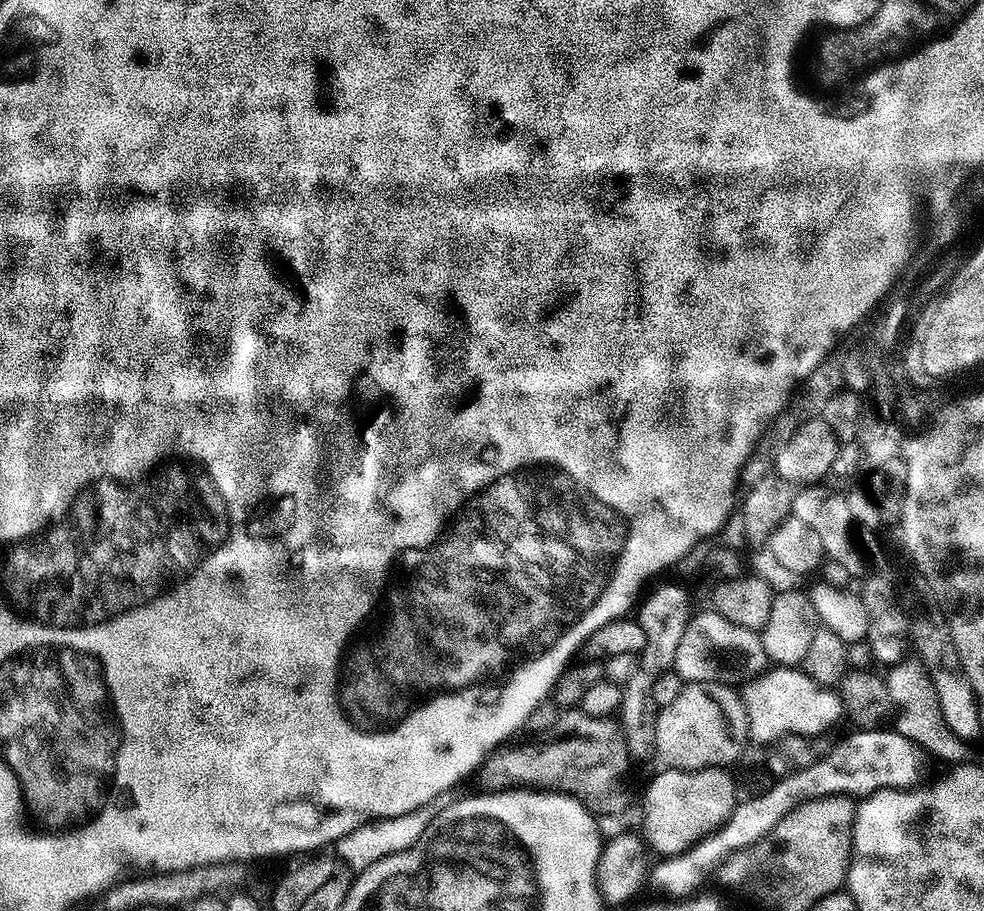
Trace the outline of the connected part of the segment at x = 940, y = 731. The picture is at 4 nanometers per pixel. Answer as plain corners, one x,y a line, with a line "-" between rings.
904,658
889,667
886,674
887,699
893,709
897,708
895,731
905,736
911,744
925,753
933,752
936,756
952,756
958,747
957,741
946,734
940,708
936,705
936,695
924,665
915,658

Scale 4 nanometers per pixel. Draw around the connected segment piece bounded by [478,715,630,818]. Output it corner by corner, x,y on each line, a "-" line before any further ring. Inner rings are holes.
581,715
580,729
576,736
568,736
565,740
548,740
545,744
520,744
517,748
501,746
487,756
478,769
478,777
490,792
505,790
539,790
542,792
559,792
572,796
597,817
616,816
628,808
628,760
630,751
624,740
624,731
612,718
590,718

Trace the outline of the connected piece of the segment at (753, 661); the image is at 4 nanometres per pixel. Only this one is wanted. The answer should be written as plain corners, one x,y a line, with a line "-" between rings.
715,610
707,611
697,611
693,615
682,634
682,642
678,642
674,671
680,679
694,684
714,682
736,686
761,675
769,667
770,661
760,641
759,631
734,626
734,622
726,622
726,618

